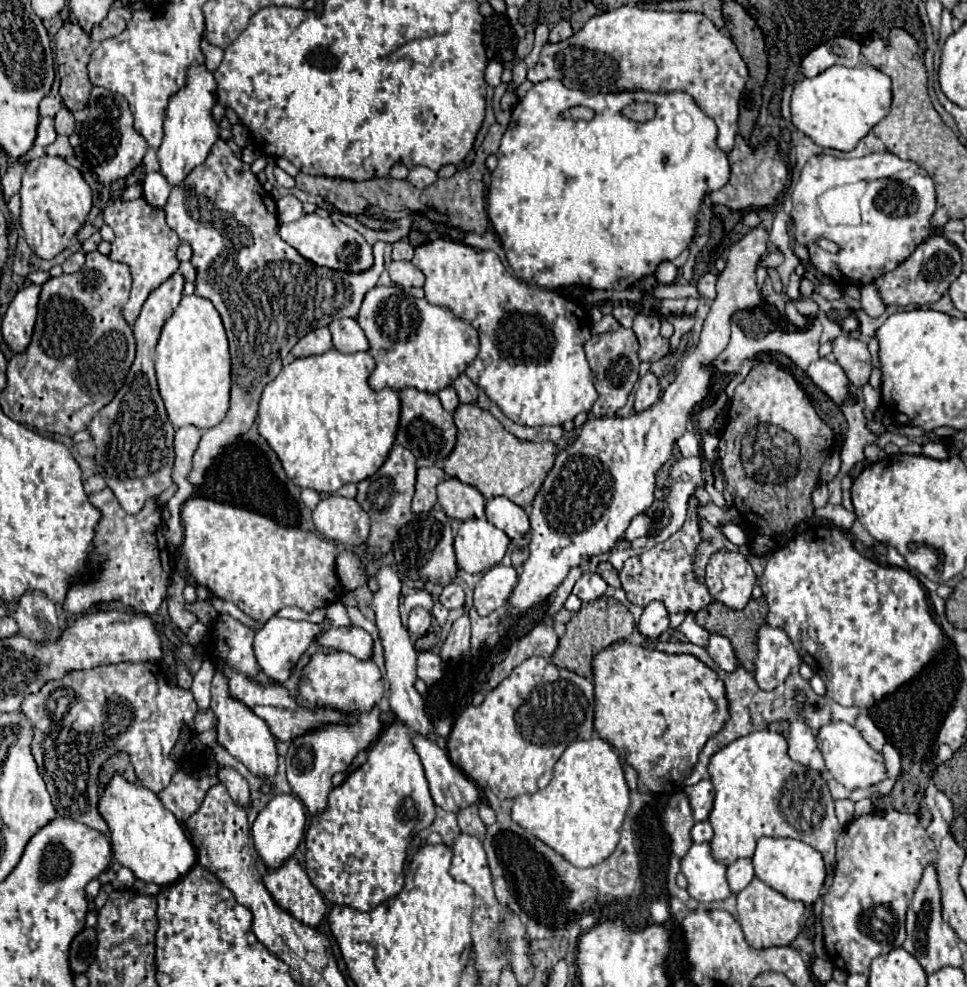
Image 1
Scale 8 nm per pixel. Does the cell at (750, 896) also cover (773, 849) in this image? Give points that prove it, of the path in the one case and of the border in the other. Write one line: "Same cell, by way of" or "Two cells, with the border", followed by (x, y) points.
Two cells, with the border (756, 876), (763, 883), (769, 885), (771, 889), (779, 891), (787, 899), (800, 901), (808, 910)

